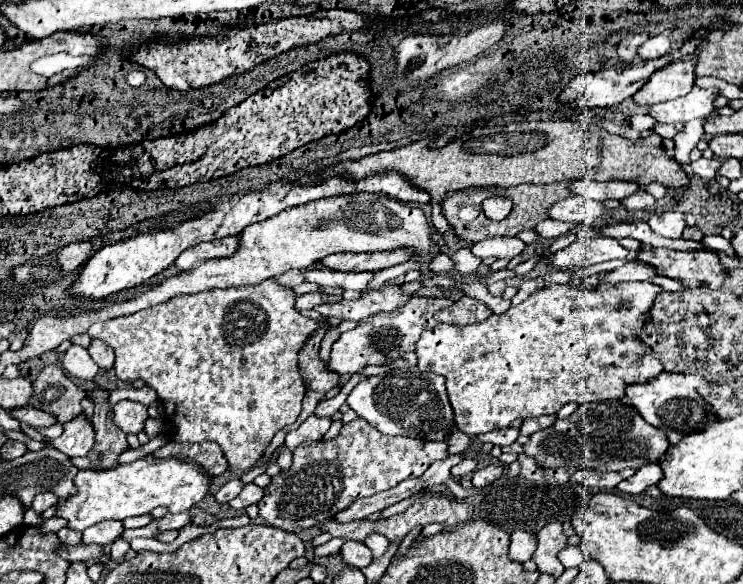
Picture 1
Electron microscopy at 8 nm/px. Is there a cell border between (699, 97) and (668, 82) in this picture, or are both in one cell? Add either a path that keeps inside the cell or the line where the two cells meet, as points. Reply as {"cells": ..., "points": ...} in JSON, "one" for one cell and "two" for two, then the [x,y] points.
{"cells":"two","points":[[646,109],[660,102],[669,102],[670,100],[676,100],[676,98],[687,96],[694,89],[695,85]]}

